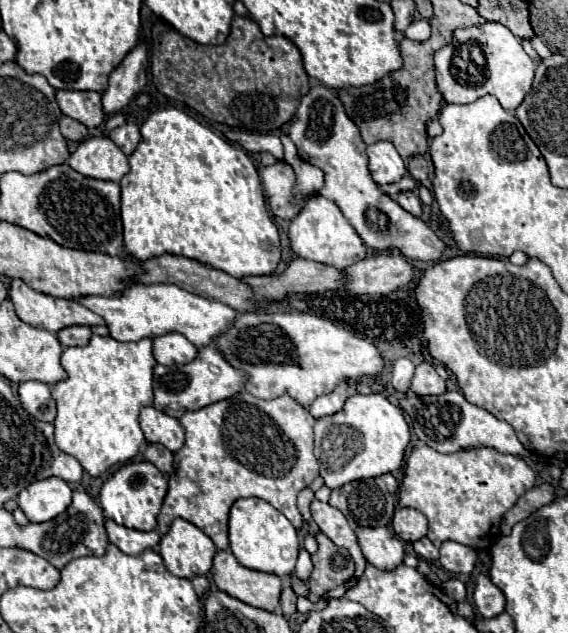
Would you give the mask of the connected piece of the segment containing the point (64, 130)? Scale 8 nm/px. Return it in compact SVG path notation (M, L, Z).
M63 115L61 121L59 121L59 125L61 125L61 135L63 135L65 139L69 139L69 141L79 143L79 141L83 141L83 139L87 137L87 127L85 127L83 123L71 119L71 117L65 117L65 115Z

